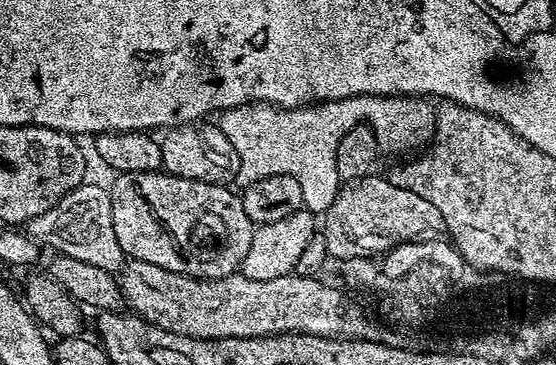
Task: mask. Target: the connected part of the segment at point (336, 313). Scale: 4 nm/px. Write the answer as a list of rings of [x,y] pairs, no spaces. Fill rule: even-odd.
[[[132,258],[126,262],[123,267],[119,282],[122,287],[123,298],[126,304],[144,321],[149,321],[155,326],[161,327],[163,330],[167,330],[173,334],[185,335],[189,338],[205,338],[207,340],[215,340],[217,338],[257,338],[267,337],[273,334],[281,333],[305,333],[313,334],[318,337],[331,337],[340,336],[344,340],[359,340],[359,341],[371,341],[381,342],[386,344],[389,340],[390,328],[382,321],[375,321],[371,319],[370,315],[355,301],[351,301],[346,305],[344,295],[335,287],[323,282],[319,277],[307,277],[297,276],[291,274],[289,276],[282,276],[280,278],[274,278],[269,280],[253,280],[242,273],[231,274],[229,276],[222,276],[221,279],[205,280],[203,278],[191,277],[181,275],[179,272],[168,271],[163,267],[158,267],[157,264],[145,263],[144,260],[137,260]]]

